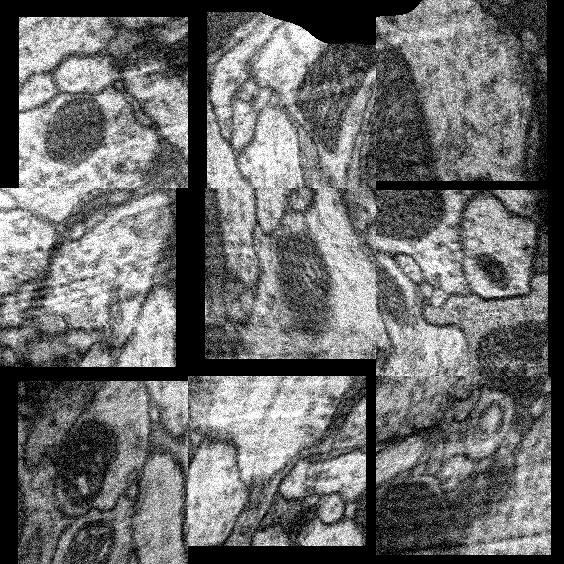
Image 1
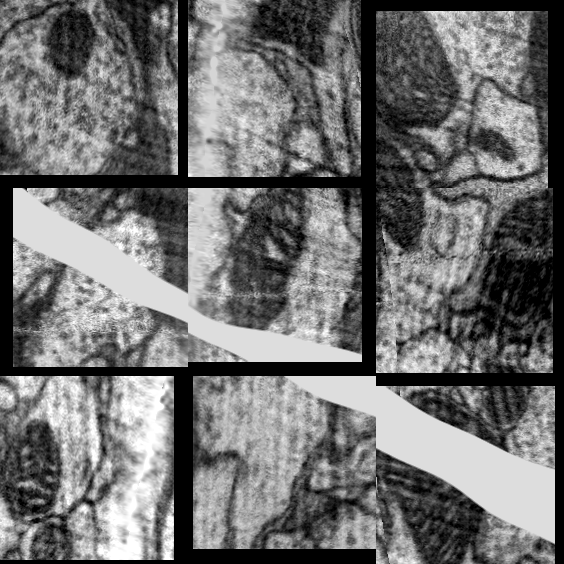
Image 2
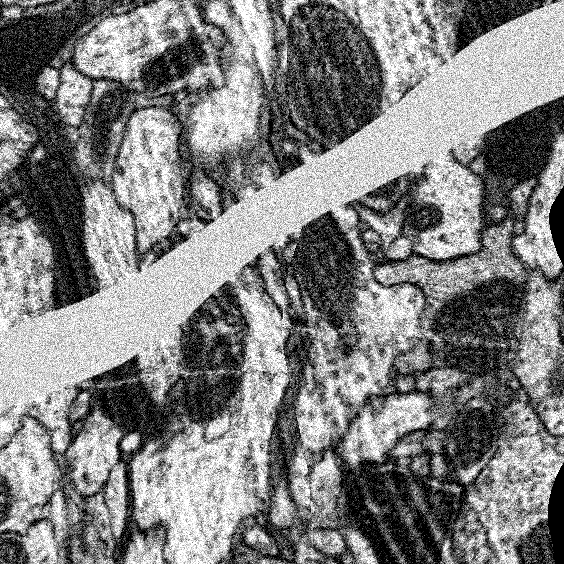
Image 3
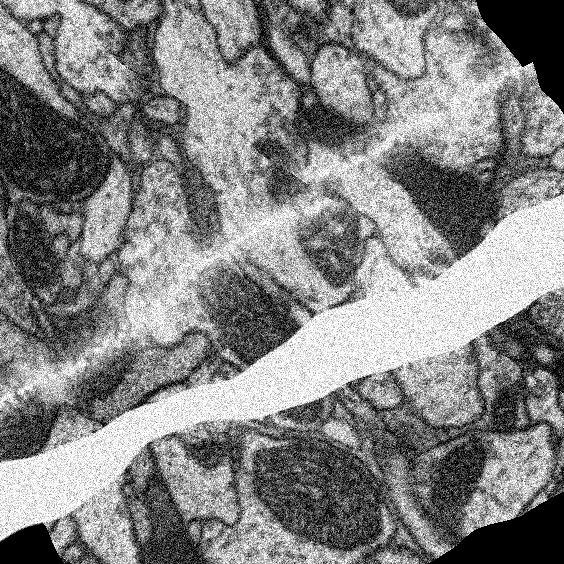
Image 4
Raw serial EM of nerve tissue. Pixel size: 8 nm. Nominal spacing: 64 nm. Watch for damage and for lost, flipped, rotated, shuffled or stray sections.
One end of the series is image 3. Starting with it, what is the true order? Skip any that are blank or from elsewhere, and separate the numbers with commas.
3, 4, 2, 1

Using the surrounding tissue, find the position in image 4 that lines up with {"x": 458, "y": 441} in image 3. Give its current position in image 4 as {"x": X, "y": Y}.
{"x": 44, "y": 249}

